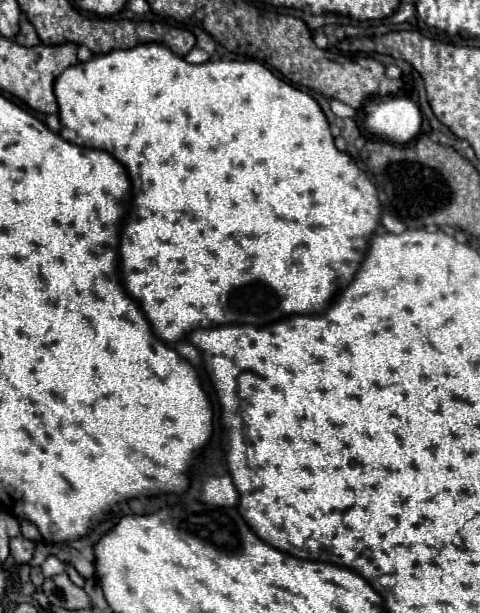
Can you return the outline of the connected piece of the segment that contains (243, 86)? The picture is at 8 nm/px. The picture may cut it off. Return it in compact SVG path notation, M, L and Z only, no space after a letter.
M149 42L129 50L97 54L87 62L65 68L55 78L53 90L59 104L59 136L77 146L103 148L125 166L131 180L131 210L123 218L119 236L119 256L123 266L121 280L127 294L141 304L155 336L163 342L183 340L197 328L215 328L223 324L253 324L263 328L291 314L319 314L325 312L329 302L353 280L363 262L363 252L367 252L369 238L379 226L381 204L377 190L351 156L335 148L329 122L319 104L309 94L277 78L263 64L255 60L209 60L205 64L189 64L167 46Z

